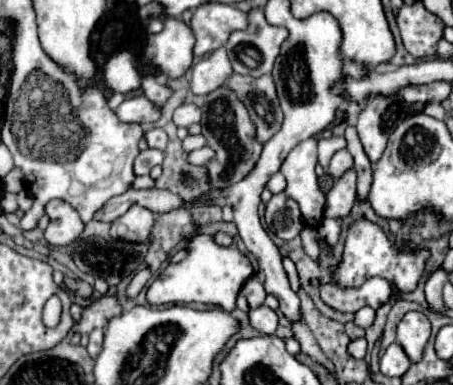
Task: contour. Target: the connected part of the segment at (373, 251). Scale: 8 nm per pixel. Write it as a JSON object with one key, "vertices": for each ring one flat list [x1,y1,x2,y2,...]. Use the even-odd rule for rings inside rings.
{"vertices":[[357,221,349,227,347,239,345,239,345,251,343,251,343,261,337,267,335,281,341,287,359,287,371,277,383,277,387,279,397,291,413,291,417,287,419,277,423,275,423,267,427,261,427,251,405,251,397,247,387,235,381,231,381,227,369,223,369,221]]}

